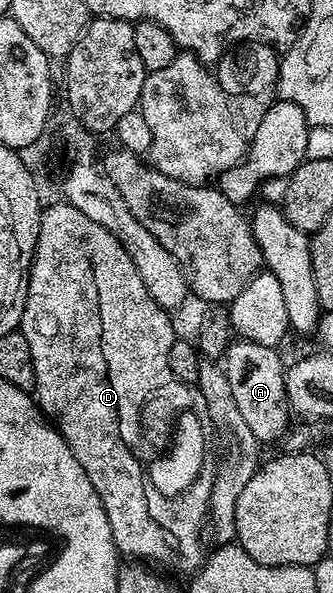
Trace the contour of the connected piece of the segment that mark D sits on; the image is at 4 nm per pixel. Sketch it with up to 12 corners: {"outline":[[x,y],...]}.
{"outline":[[40,213],[34,398],[121,556],[206,557],[216,427],[130,255]]}

